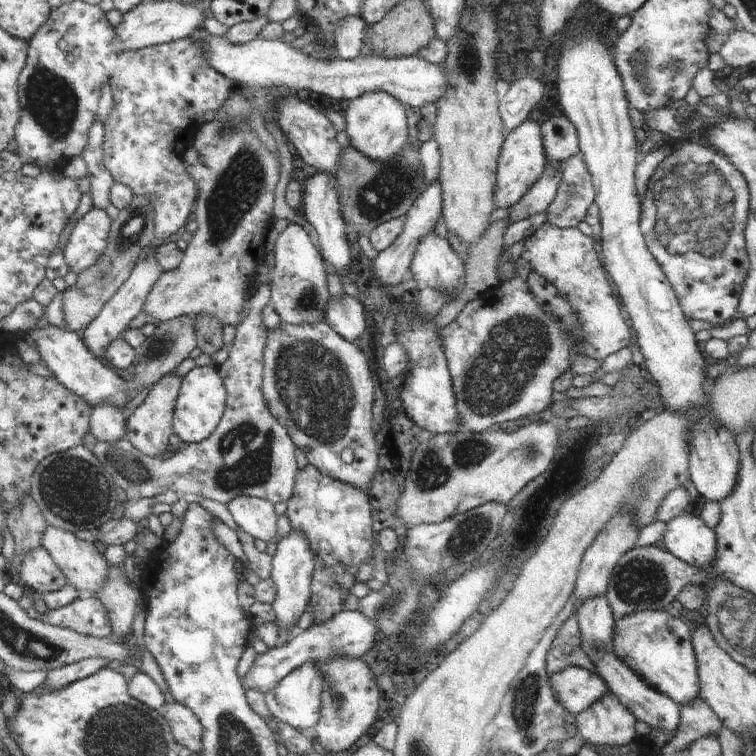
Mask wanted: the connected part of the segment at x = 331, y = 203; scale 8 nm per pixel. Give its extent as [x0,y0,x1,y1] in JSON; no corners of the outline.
[302,170,350,274]

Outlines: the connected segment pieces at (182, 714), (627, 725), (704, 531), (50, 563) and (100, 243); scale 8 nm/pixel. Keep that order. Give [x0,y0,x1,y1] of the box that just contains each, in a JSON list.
[[158,702,202,754],[575,690,637,747],[659,513,717,569],[17,546,67,594],[63,206,112,275]]

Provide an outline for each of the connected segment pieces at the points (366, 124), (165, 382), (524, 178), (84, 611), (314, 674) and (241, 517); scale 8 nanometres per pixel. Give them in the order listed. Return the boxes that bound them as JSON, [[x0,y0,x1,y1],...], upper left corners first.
[[345,91,408,161],[126,372,183,457],[493,120,547,208],[36,596,111,637],[264,659,325,731],[227,495,278,542]]

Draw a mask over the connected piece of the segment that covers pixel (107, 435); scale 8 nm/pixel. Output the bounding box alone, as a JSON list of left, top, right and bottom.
[89,403,124,442]

